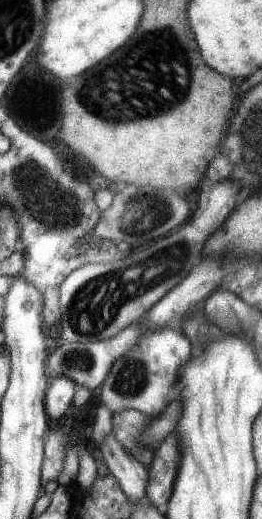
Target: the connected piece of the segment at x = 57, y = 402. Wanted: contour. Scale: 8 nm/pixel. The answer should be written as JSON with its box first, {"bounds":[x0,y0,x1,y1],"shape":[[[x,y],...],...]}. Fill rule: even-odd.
{"bounds":[44,378,75,425],"shape":[[[68,378],[52,379],[44,396],[44,411],[51,425],[57,424],[63,414],[67,413],[75,391],[74,382],[69,381]]]}

